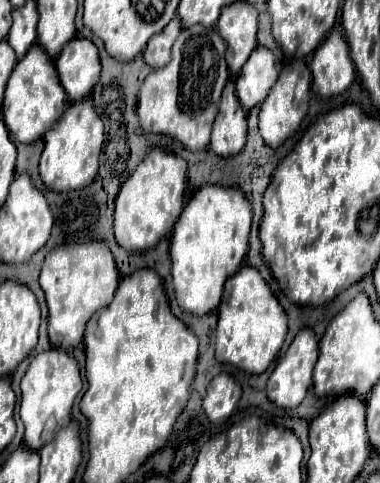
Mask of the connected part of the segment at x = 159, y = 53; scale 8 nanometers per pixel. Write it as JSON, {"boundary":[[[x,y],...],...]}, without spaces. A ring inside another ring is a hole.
{"boundary":[[[175,16],[171,20],[171,24],[167,24],[167,28],[163,28],[163,32],[151,36],[145,52],[143,52],[143,58],[147,58],[151,62],[153,68],[159,68],[163,64],[167,64],[167,60],[171,60],[171,46],[173,42],[177,40],[181,32],[181,20]]]}

